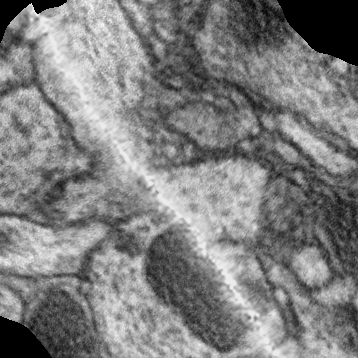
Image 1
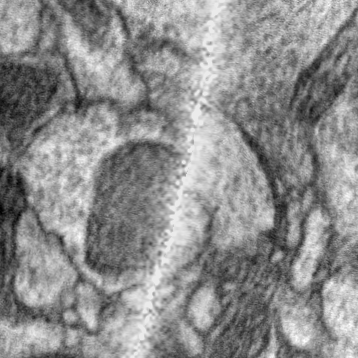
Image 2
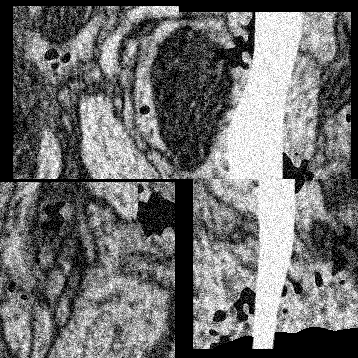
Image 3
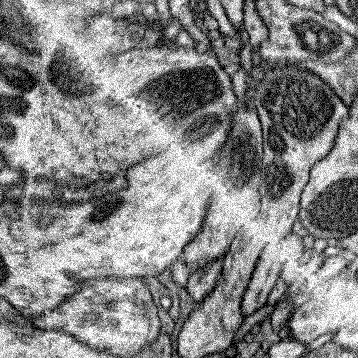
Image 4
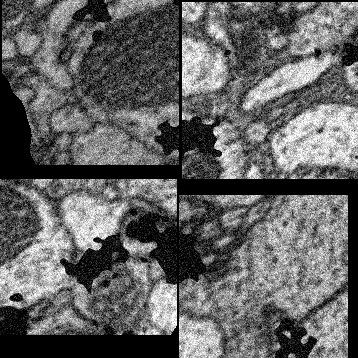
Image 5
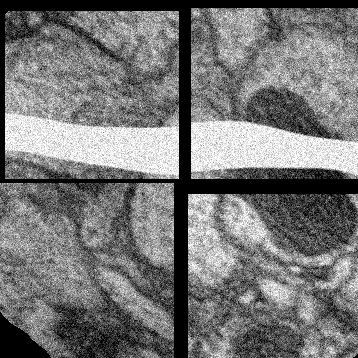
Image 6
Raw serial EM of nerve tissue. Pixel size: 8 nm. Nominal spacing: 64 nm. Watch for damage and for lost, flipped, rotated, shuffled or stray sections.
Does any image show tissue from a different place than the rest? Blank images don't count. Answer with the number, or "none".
4

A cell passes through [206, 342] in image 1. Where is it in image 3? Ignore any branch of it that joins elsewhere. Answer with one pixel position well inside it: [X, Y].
[191, 111]

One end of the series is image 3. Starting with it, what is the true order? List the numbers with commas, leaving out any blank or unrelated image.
3, 5, 6, 2, 1

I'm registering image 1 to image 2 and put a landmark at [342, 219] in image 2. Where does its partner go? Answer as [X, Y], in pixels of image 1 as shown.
[293, 98]

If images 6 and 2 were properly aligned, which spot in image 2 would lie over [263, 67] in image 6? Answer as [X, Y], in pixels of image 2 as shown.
[112, 126]

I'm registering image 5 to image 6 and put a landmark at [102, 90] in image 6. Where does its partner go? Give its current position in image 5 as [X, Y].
[281, 286]

